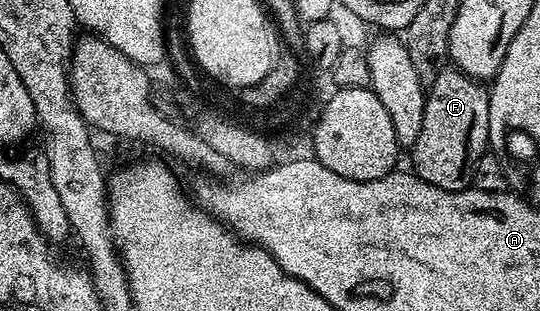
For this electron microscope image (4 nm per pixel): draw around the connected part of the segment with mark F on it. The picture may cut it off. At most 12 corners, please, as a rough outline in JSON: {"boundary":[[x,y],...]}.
{"boundary":[[447,64],[426,87],[413,173],[466,190],[489,94]]}

